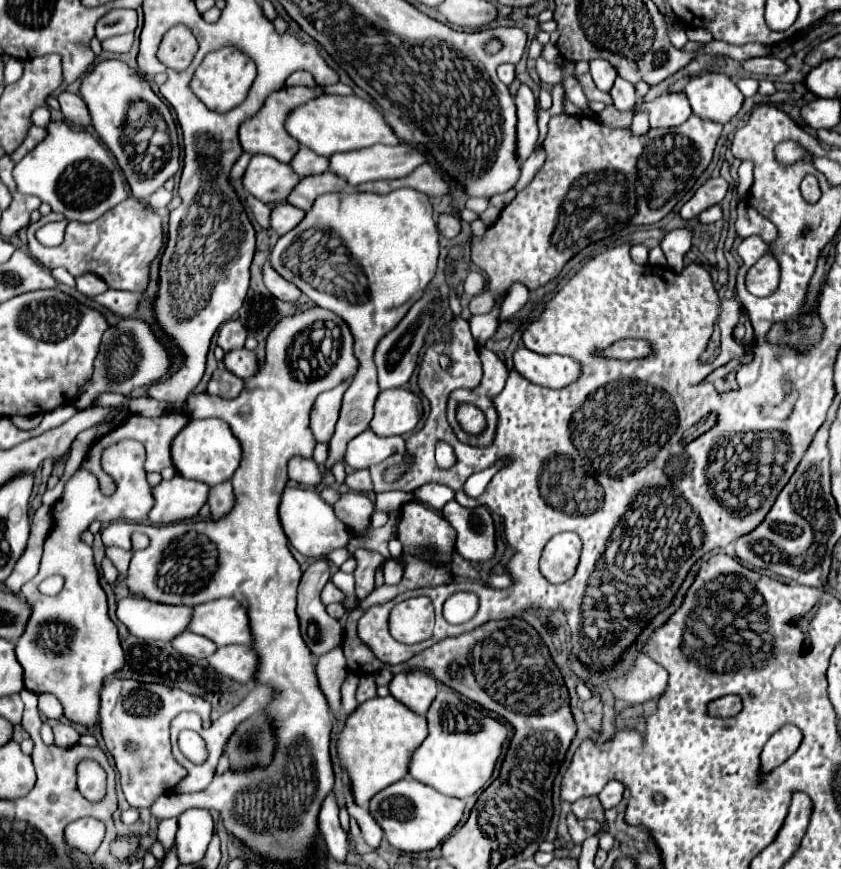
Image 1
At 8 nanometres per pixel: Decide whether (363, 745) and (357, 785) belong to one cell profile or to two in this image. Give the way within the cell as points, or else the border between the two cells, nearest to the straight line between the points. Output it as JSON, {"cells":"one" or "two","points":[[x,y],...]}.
{"cells":"one","points":[[364,765]]}

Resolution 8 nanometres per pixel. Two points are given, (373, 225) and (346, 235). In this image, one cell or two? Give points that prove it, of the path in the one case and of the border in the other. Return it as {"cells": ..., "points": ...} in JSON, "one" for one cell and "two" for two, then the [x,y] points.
{"cells":"one","points":[[346,231]]}

